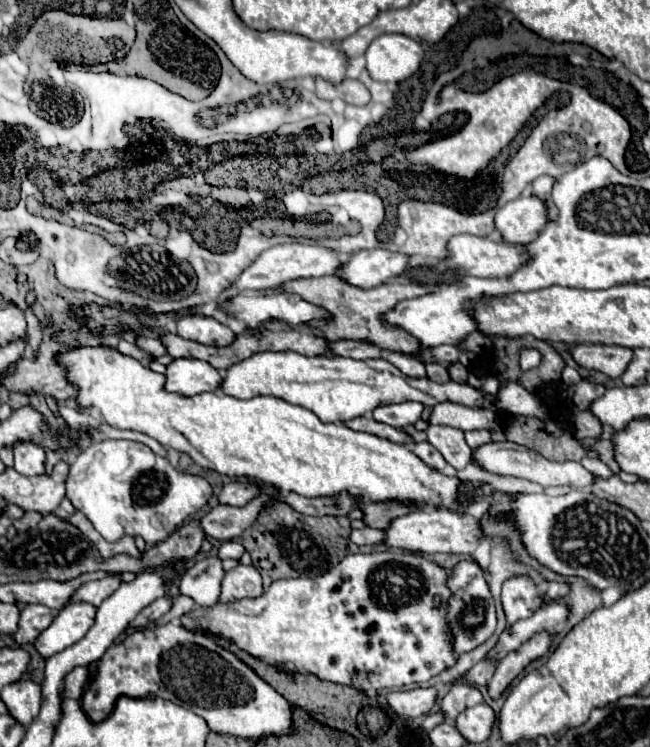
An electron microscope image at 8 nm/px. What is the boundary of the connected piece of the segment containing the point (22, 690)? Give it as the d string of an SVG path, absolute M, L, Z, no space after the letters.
M13 682L1 688L1 698L9 714L23 726L29 726L41 708L41 686L37 682Z

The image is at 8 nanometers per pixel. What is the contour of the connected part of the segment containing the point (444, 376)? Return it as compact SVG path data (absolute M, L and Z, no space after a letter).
M427 364L427 378L433 380L433 382L441 382L441 384L451 380L447 368L441 366L441 364Z

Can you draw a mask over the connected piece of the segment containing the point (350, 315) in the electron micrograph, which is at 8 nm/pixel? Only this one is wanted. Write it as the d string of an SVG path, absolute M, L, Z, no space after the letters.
M323 276L323 278L299 278L293 282L287 282L279 290L293 290L293 294L301 294L301 298L305 298L307 302L313 302L315 306L325 306L325 310L329 310L329 314L333 314L333 318L329 318L329 322L313 322L313 326L307 326L317 336L327 338L329 342L349 338L349 340L375 342L377 346L389 348L393 352L401 350L401 352L411 354L411 352L419 350L419 344L407 332L383 326L377 320L377 316L387 312L391 306L395 306L397 302L405 300L405 298L417 298L417 296L427 294L429 292L427 286L421 286L421 284L403 286L399 282L387 282L387 284L381 284L375 288L355 288L339 276Z

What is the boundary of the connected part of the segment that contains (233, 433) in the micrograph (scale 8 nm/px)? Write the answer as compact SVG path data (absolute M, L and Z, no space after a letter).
M69 346L55 356L55 362L65 368L65 380L77 388L75 402L79 408L99 408L107 424L121 430L143 432L163 446L175 448L187 454L197 466L215 470L225 476L257 478L263 484L273 484L281 492L297 492L307 498L335 496L347 490L353 496L361 496L373 502L381 500L405 500L417 506L443 506L455 512L463 512L459 504L459 478L445 476L427 464L423 464L409 448L379 438L367 432L355 432L343 422L325 424L311 410L293 406L273 396L257 396L251 400L239 400L223 392L205 392L195 396L169 394L165 390L165 374L157 374L143 366L139 360L121 354L109 346Z

